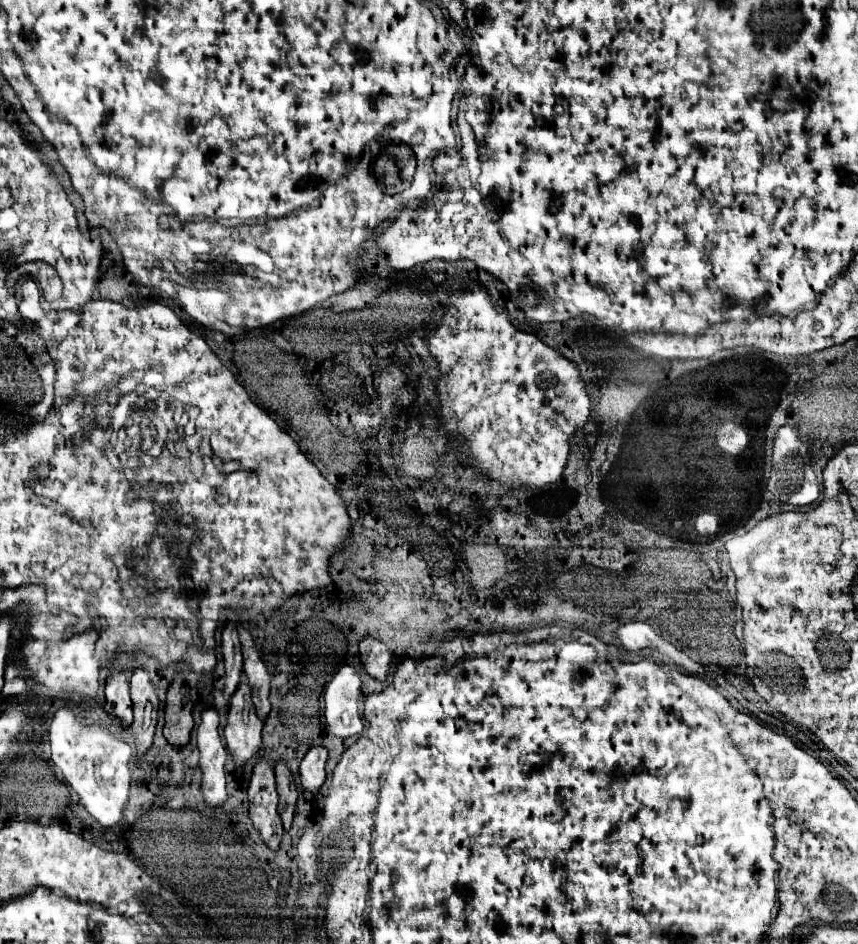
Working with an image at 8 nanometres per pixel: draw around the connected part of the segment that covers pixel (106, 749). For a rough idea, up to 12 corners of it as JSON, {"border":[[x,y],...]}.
{"border":[[57,710],[53,764],[103,828],[123,820],[131,746]]}

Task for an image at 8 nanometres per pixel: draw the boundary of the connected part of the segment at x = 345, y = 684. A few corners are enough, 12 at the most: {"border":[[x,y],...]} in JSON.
{"border":[[343,666],[325,688],[325,720],[337,738],[363,730],[361,678]]}

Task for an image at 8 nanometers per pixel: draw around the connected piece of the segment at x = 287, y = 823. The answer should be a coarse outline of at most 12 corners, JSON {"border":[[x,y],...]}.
{"border":[[285,762],[275,766],[279,816],[289,830],[297,802],[295,780]]}

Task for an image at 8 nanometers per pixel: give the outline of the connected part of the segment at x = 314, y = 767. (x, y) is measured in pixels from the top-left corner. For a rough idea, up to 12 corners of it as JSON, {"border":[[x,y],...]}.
{"border":[[313,746],[301,760],[301,786],[319,792],[327,750]]}

